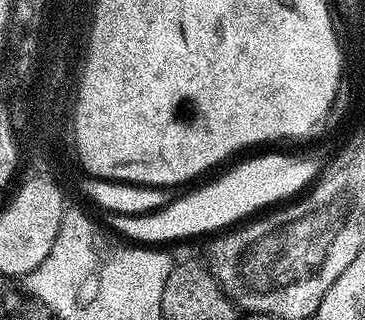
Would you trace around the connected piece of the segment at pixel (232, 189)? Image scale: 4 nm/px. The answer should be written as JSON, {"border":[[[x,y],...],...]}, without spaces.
{"border":[[[278,157],[256,160],[255,163],[232,172],[231,176],[227,176],[227,180],[219,180],[215,188],[207,188],[207,192],[195,192],[195,196],[187,196],[183,204],[175,204],[175,208],[171,208],[171,212],[163,212],[163,216],[151,216],[151,220],[114,220],[114,231],[123,236],[132,236],[135,239],[132,241],[135,242],[179,240],[182,236],[199,236],[202,232],[215,234],[246,221],[260,210],[270,209],[302,193],[319,173],[315,169],[315,160],[293,161]]]}

